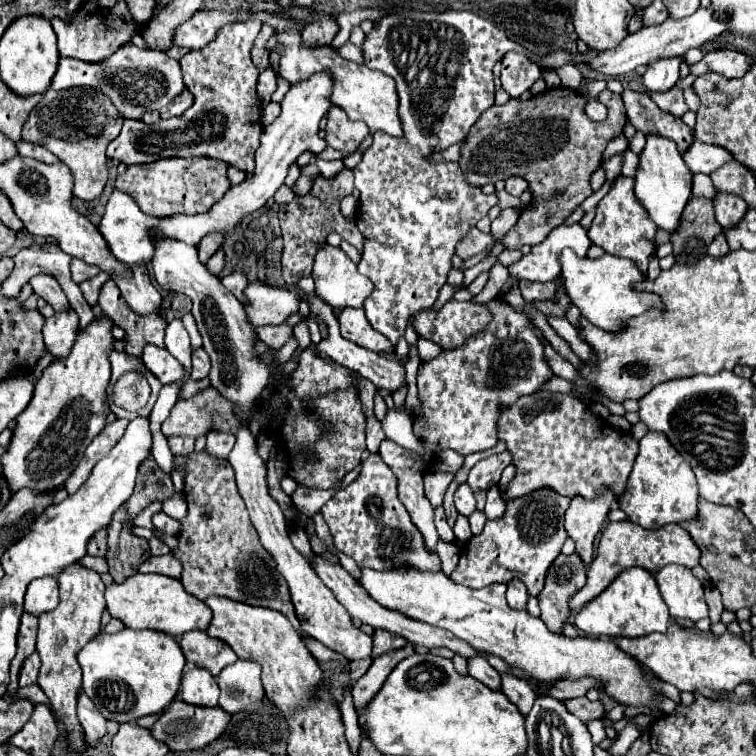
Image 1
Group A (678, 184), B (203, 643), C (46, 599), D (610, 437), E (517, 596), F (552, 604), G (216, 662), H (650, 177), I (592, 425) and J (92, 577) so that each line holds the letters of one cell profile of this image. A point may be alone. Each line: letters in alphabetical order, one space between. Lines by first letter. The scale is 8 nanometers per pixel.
A H
B G
C
D I
E
F
J

